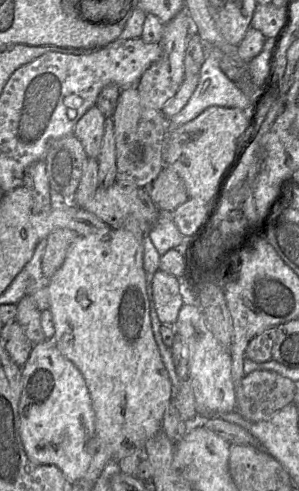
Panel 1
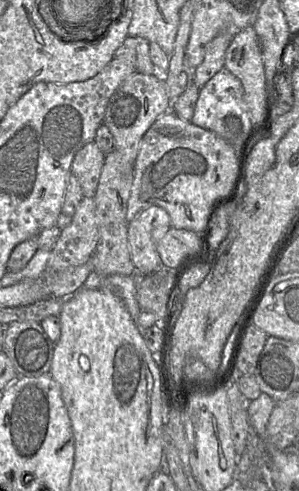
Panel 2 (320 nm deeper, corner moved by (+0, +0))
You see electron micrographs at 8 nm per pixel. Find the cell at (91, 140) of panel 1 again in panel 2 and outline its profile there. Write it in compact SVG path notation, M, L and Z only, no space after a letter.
M95 141L84 145L75 154L71 165L71 173L77 177L83 197L95 196L105 156Z

